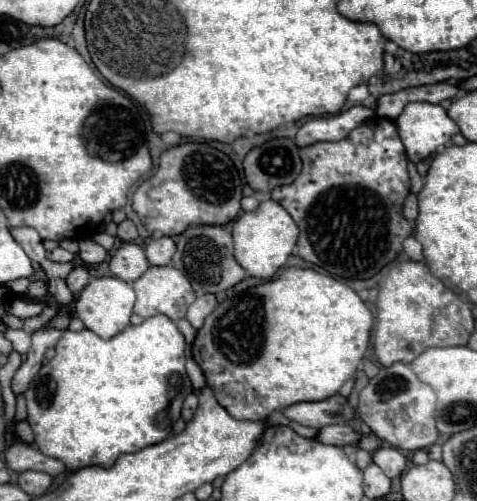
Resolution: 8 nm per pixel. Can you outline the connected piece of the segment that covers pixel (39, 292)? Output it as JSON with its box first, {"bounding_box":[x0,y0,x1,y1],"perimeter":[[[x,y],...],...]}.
{"bounding_box":[20,280,48,300],"perimeter":[[[32,280],[28,290],[24,294],[20,294],[20,298],[30,298],[30,300],[42,300],[48,292],[48,284],[44,280]]]}

